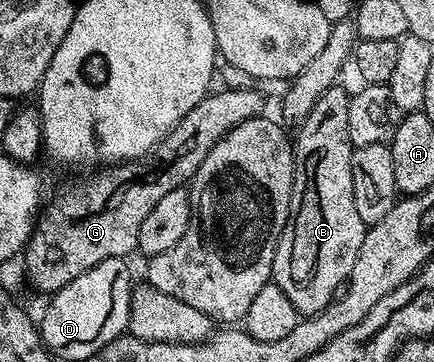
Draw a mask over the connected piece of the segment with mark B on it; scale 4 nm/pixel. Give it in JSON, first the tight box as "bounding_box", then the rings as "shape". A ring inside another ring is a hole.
{"bounding_box":[272,84,367,316],"shape":[[[342,84],[329,86],[312,104],[312,112],[302,119],[297,127],[298,139],[293,139],[294,148],[294,183],[290,193],[290,215],[284,224],[282,234],[276,244],[274,263],[272,264],[273,285],[288,296],[299,315],[309,316],[320,312],[334,301],[340,287],[349,279],[352,264],[356,264],[356,252],[364,244],[367,223],[360,220],[356,212],[356,200],[352,192],[352,156],[354,151],[348,136],[348,104],[350,94]]]}

